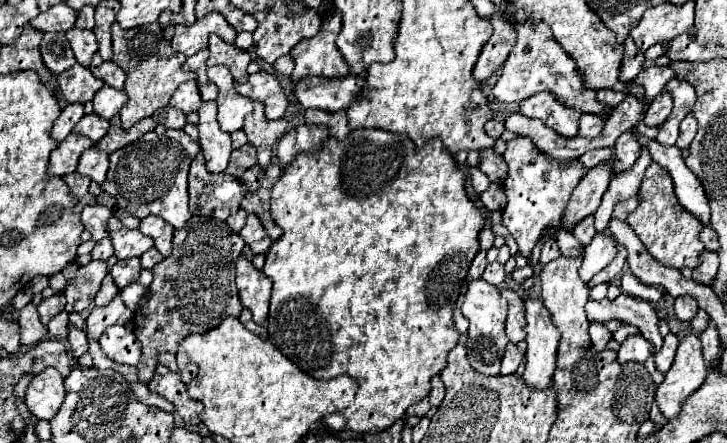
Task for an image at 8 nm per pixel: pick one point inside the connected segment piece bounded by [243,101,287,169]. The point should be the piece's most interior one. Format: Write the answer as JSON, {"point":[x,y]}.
{"point":[262,134]}

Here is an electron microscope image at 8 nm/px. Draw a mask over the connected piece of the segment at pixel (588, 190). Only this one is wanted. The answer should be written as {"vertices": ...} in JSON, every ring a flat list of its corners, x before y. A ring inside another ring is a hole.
{"vertices":[[611,163,597,165,593,171,587,171,587,175,581,179,581,183,575,187,569,205,563,213,561,227,567,231,573,231,573,227,583,221,585,217,593,215,601,203,601,197,611,181]]}

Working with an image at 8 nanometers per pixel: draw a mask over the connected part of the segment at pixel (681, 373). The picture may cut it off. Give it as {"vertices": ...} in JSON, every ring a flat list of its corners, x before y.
{"vertices":[[687,335,681,339,673,367,667,371,665,381,657,387,655,401,667,419,675,419,681,411,681,403,697,387,701,387,707,377,707,367,703,361,703,347,697,335]]}

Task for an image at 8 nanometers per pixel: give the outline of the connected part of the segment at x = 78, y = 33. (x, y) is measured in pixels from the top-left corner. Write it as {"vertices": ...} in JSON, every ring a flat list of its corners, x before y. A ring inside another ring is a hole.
{"vertices":[[73,27,71,31,67,31,67,39,71,43,71,49,77,57,77,61,83,67,91,65,91,57,97,53,97,41,95,41,95,33,87,31,87,29,77,29]]}

